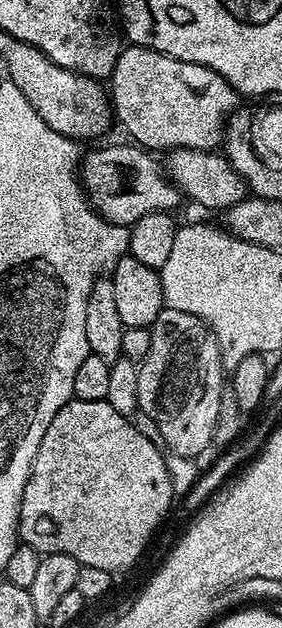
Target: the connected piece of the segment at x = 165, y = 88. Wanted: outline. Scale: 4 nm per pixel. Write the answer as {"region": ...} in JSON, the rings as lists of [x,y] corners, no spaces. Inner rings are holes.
{"region":[[[128,45],[119,53],[109,79],[109,97],[114,117],[127,129],[132,143],[148,152],[166,152],[177,148],[215,150],[222,143],[225,123],[237,109],[237,92],[217,72],[201,64],[182,62],[144,46]]]}

